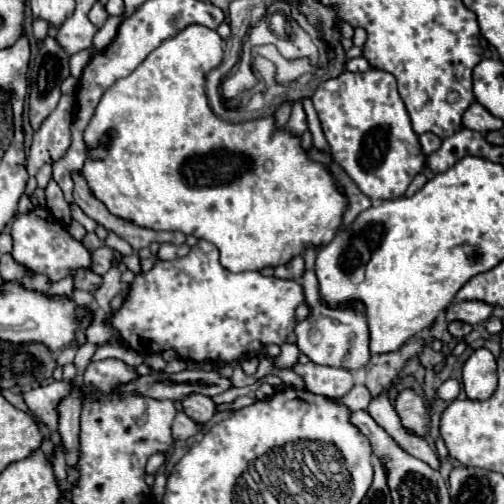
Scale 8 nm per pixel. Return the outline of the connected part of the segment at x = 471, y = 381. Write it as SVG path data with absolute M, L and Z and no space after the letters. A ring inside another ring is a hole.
M476 350L464 364L464 392L470 400L488 400L498 386L496 358L490 350Z

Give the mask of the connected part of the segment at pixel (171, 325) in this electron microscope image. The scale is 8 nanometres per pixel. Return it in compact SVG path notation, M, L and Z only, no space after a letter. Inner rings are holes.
M198 240L188 256L172 262L158 260L150 272L142 272L130 286L130 296L124 306L112 318L120 338L142 356L158 354L174 348L182 360L192 362L234 362L246 358L246 354L258 354L268 344L284 344L286 336L294 330L294 310L304 302L304 292L298 282L280 280L274 276L262 276L260 272L232 274L218 262L216 246Z

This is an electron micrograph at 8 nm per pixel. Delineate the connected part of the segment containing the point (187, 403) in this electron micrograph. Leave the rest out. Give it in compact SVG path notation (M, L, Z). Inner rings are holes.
M198 392L188 394L182 400L182 408L184 408L188 418L192 418L194 422L200 422L200 424L208 422L214 416L214 412L216 412L216 404L208 396L198 394Z

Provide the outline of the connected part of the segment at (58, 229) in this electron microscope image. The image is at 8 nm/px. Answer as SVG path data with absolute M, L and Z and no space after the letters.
M36 206L34 210L30 210L24 216L16 216L10 234L14 240L12 258L18 264L24 264L30 272L46 274L50 278L50 282L62 280L68 274L74 274L78 268L90 268L90 252L84 248L84 244L74 240L68 234L66 226L60 220L56 220L42 206Z

